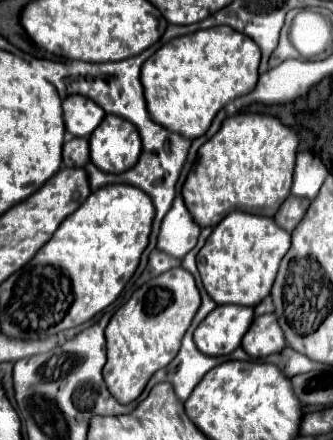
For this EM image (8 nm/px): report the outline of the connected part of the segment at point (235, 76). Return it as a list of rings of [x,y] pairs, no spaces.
[[[211,27],[171,39],[141,67],[141,85],[151,119],[187,139],[201,137],[219,109],[255,87],[259,59],[259,47],[231,27]]]

